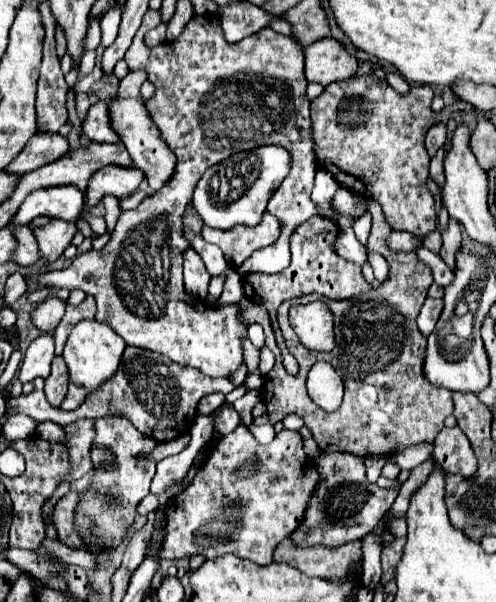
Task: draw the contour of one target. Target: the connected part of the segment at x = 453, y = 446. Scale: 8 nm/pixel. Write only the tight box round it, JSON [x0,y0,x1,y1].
[433,427,477,477]

